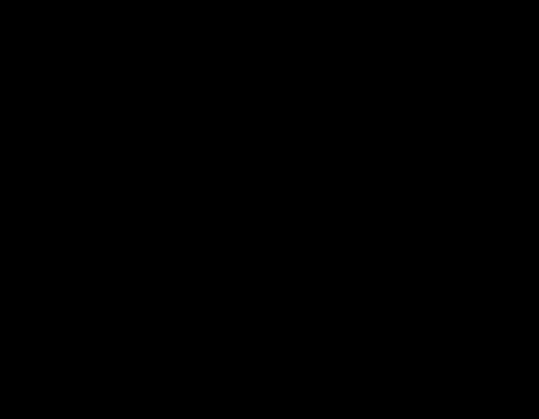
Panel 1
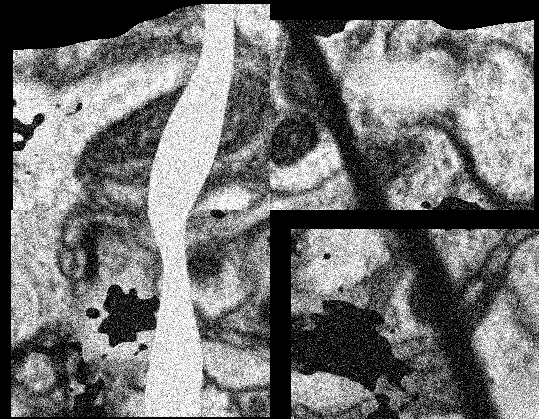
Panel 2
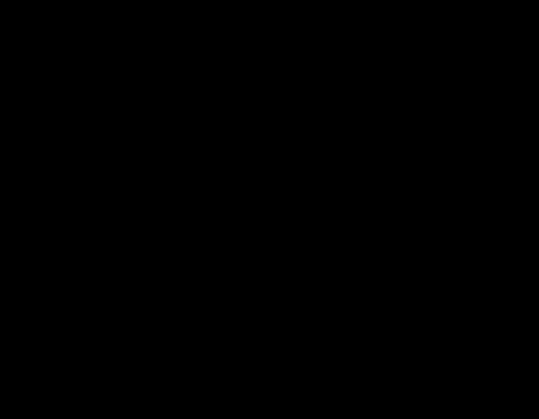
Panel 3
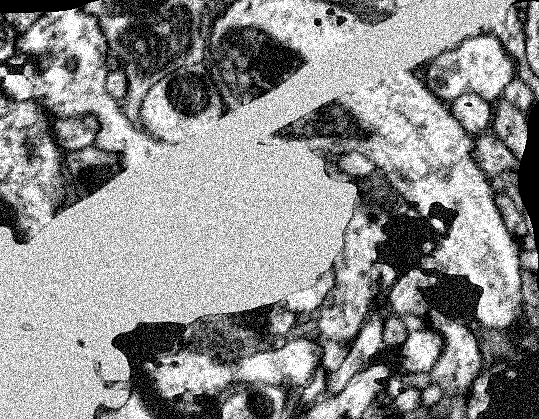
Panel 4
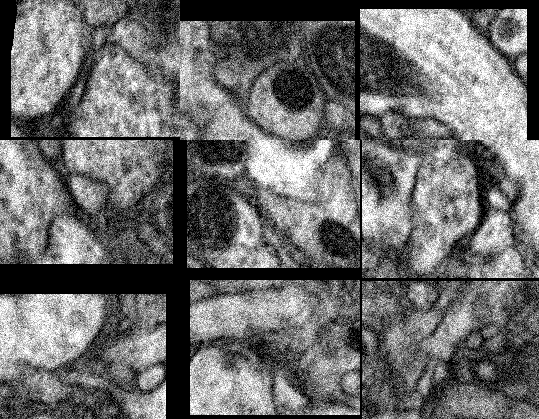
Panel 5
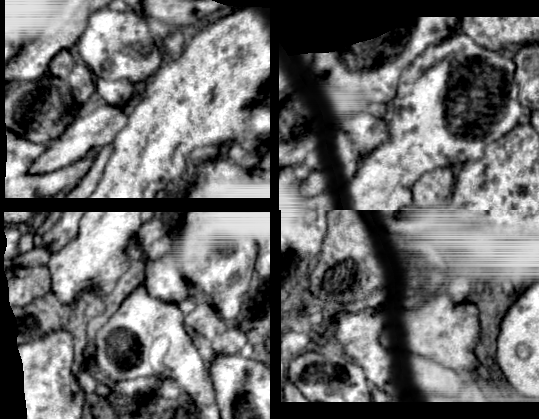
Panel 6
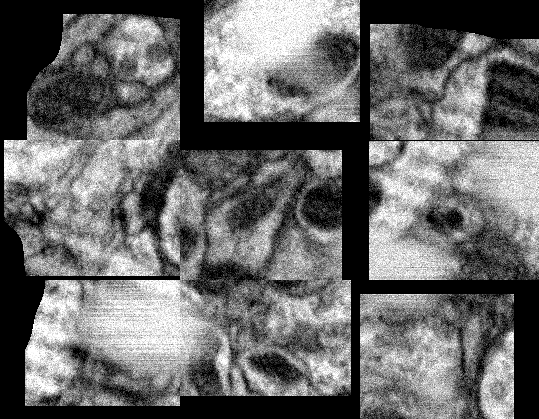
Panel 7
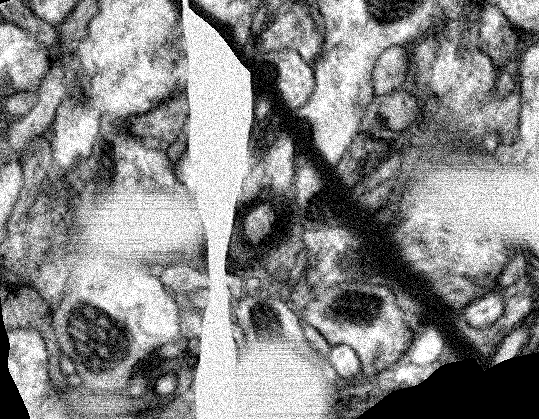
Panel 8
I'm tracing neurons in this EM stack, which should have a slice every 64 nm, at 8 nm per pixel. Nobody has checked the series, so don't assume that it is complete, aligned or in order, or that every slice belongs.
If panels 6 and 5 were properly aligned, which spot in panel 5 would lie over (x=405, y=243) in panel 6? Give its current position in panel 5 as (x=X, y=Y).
(x=211, y=185)

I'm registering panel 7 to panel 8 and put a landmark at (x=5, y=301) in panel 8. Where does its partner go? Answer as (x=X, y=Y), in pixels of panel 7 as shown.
(x=41, y=252)

